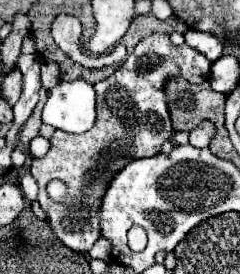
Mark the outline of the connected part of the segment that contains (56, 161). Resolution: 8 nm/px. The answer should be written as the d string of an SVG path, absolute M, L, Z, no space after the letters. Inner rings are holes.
M153 34L143 38L135 50L125 58L123 66L117 68L109 78L101 80L95 84L95 92L97 92L97 120L95 126L89 132L83 134L67 134L67 132L55 132L51 142L49 152L43 156L43 160L33 160L31 166L31 174L37 180L39 186L39 204L43 208L43 212L49 218L49 226L55 232L55 236L71 250L75 252L87 252L97 240L99 240L99 218L97 218L97 208L99 208L99 196L103 196L103 186L109 182L111 174L115 174L115 170L121 170L131 158L151 158L155 154L161 152L163 142L173 138L173 122L169 116L169 106L167 106L167 94L165 94L165 84L169 78L173 76L181 76L187 82L199 84L203 80L209 78L209 68L211 62L207 58L203 58L203 54L199 54L197 50L185 46L173 46L167 34ZM51 180L63 180L69 186L69 200L67 206L63 204L55 204L51 202L51 198L45 192L45 186Z

